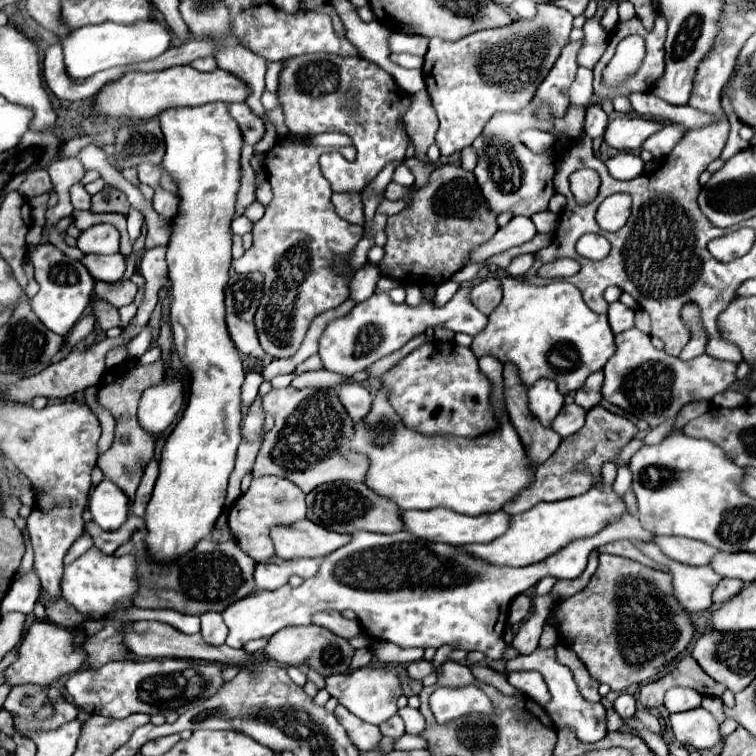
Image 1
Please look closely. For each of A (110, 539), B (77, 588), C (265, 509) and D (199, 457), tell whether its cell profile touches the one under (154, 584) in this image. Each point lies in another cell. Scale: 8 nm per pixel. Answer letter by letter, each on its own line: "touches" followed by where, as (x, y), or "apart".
A: touches (127, 540)
B: touches (136, 575)
C: touches (245, 552)
D: touches (176, 560)

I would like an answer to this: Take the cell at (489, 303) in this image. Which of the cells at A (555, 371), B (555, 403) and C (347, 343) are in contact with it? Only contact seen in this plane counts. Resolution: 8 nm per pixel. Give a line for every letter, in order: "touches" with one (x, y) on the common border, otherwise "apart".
A: touches (501, 297)
B: apart
C: touches (474, 304)

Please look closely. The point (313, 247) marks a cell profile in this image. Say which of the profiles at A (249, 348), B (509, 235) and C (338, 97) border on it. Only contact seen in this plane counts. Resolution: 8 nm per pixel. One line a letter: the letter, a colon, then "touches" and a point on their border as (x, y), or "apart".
A: touches (258, 339)
B: apart
C: touches (322, 172)

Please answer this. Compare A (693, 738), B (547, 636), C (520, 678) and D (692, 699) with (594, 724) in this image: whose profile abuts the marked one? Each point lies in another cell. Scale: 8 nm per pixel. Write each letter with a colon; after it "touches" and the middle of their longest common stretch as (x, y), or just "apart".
A: apart
B: touches (546, 648)
C: touches (541, 676)
D: apart

